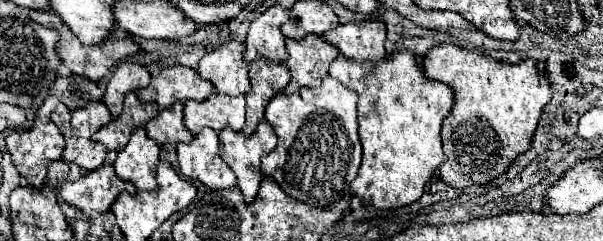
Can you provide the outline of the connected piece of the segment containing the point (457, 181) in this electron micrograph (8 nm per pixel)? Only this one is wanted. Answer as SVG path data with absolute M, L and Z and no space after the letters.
M442 42L428 52L422 66L428 78L454 88L454 104L442 124L446 160L440 166L440 176L446 184L454 188L488 184L500 176L518 154L530 148L532 130L536 130L542 108L552 100L546 72L540 70L536 60L528 58L510 64Z

